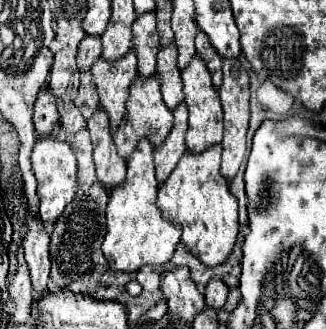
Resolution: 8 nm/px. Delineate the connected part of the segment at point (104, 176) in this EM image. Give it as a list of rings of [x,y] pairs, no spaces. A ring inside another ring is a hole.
[[[97,110],[97,114],[93,114],[87,120],[87,130],[93,142],[93,162],[95,162],[97,178],[105,186],[105,190],[113,190],[125,182],[127,166],[115,150],[113,136],[107,122],[109,122],[107,114],[103,110]]]

